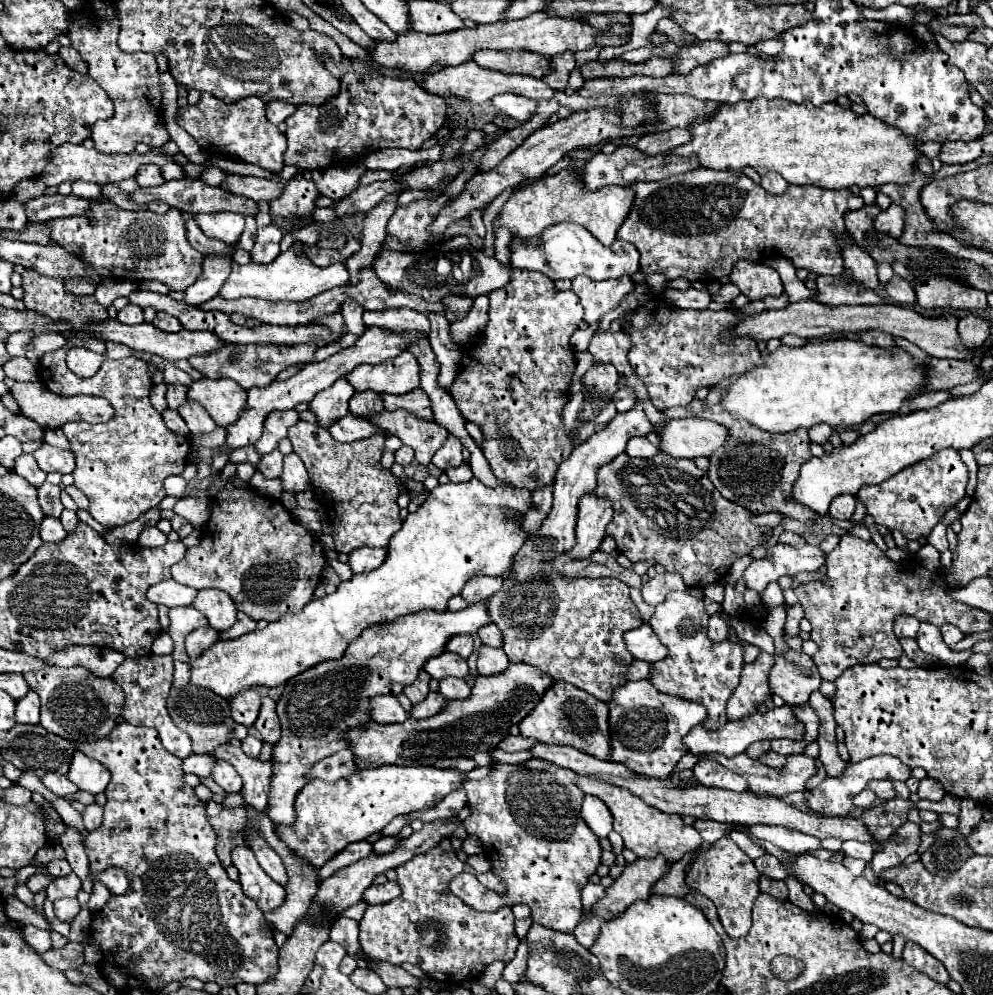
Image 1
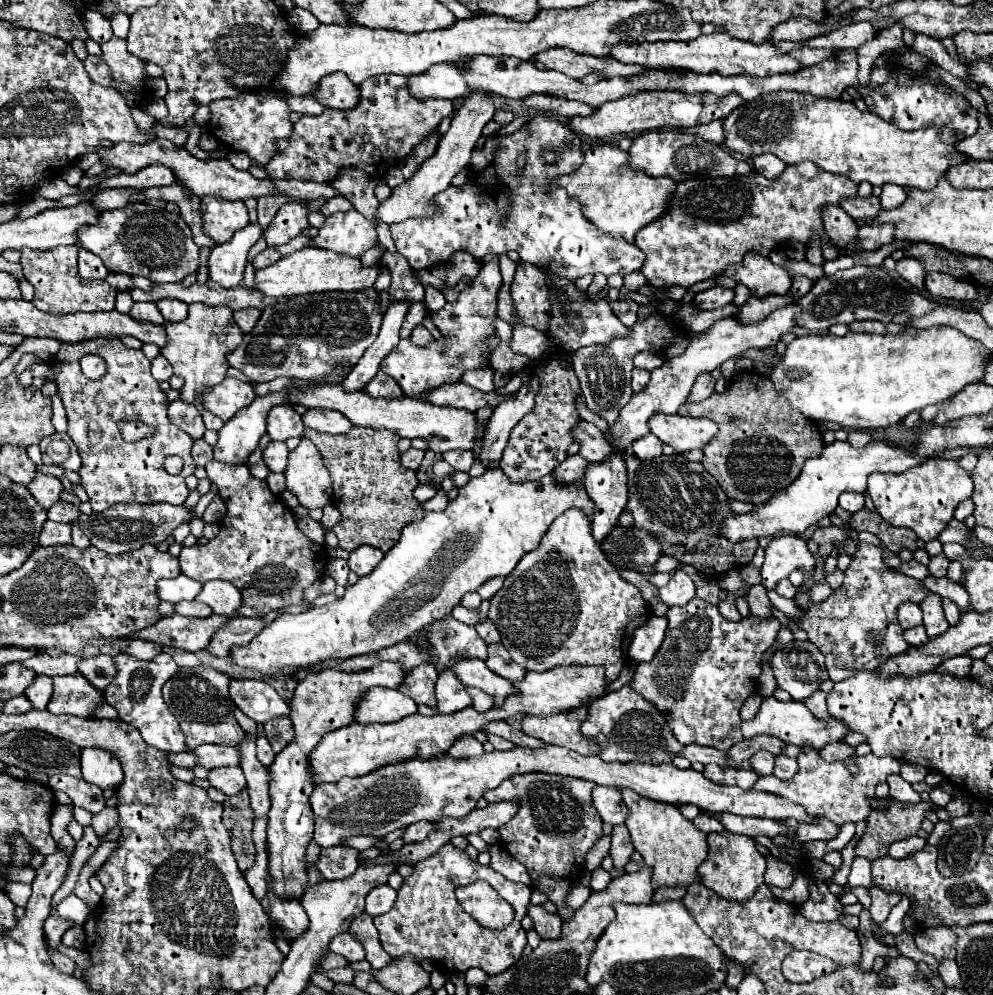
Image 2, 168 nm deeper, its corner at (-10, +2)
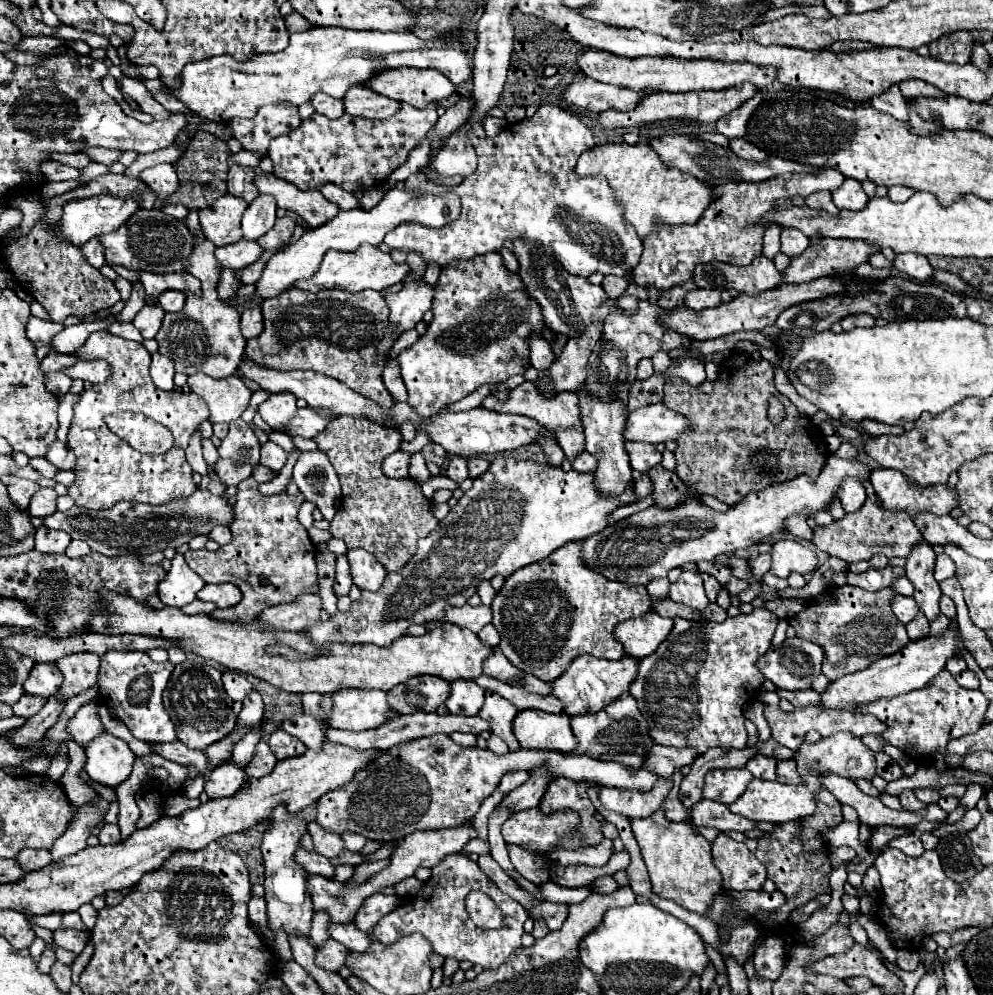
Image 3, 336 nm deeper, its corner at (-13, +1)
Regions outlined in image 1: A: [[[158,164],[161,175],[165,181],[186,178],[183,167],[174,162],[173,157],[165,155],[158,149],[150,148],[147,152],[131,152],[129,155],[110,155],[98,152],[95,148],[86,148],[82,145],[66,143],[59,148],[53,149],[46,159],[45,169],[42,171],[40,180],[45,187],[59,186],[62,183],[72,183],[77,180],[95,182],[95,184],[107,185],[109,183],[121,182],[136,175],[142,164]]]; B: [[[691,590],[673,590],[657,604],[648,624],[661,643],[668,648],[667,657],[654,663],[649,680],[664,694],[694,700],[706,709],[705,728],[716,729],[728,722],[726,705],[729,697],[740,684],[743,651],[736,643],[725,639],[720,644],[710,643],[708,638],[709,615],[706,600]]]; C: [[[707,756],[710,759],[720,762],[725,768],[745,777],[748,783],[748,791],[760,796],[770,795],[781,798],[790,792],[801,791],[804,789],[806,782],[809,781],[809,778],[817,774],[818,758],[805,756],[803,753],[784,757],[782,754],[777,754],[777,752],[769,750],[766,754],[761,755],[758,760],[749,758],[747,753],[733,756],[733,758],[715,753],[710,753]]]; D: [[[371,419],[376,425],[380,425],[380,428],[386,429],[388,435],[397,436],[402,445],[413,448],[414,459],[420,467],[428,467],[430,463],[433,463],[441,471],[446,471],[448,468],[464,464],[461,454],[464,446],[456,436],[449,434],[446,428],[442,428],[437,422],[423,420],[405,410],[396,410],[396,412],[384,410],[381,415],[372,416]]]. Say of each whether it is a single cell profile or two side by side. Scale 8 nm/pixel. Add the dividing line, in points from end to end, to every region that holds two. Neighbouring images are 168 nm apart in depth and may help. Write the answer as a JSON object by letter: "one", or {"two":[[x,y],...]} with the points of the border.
{"A":"one","B":"one","C":{"two":[[786,757],[784,763],[777,767],[772,767],[758,760]]},"D":{"two":[[449,434],[432,455],[432,462]]}}

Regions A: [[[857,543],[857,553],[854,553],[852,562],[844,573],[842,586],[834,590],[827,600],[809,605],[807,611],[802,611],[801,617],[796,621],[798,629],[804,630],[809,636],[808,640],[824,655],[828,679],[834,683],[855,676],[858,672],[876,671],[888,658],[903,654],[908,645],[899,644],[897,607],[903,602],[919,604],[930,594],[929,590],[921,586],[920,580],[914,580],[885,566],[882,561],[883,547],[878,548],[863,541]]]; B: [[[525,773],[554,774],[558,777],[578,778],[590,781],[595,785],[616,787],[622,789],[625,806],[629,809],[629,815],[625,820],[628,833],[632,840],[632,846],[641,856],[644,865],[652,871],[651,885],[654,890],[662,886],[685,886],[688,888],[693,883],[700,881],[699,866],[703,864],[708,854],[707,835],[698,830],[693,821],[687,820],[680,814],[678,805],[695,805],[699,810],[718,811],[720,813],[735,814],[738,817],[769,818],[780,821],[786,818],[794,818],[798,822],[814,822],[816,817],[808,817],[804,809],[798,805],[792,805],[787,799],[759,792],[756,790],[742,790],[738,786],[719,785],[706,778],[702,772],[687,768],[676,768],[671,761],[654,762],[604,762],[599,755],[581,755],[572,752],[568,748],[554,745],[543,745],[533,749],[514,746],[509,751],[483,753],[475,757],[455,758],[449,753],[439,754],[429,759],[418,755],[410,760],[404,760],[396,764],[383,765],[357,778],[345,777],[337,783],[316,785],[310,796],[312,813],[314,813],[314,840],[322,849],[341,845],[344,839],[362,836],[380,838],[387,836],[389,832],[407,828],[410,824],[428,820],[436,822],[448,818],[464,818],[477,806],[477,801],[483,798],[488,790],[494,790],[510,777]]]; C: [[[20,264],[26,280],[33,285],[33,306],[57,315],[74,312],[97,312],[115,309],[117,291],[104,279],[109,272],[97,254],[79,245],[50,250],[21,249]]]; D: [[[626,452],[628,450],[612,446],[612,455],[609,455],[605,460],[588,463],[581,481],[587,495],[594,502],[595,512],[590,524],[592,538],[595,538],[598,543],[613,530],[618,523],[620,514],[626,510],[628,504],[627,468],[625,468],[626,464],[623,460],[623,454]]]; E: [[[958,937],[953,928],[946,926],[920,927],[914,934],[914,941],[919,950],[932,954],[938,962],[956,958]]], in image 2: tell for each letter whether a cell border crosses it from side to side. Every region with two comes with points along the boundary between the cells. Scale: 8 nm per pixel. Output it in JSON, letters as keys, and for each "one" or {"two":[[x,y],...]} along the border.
{"A":"one","B":{"two":[[622,789],[632,789],[645,797],[673,804],[676,807]]},"C":{"two":[[79,246],[77,248],[77,273],[88,281],[95,279],[103,280]]},"D":"one","E":"one"}

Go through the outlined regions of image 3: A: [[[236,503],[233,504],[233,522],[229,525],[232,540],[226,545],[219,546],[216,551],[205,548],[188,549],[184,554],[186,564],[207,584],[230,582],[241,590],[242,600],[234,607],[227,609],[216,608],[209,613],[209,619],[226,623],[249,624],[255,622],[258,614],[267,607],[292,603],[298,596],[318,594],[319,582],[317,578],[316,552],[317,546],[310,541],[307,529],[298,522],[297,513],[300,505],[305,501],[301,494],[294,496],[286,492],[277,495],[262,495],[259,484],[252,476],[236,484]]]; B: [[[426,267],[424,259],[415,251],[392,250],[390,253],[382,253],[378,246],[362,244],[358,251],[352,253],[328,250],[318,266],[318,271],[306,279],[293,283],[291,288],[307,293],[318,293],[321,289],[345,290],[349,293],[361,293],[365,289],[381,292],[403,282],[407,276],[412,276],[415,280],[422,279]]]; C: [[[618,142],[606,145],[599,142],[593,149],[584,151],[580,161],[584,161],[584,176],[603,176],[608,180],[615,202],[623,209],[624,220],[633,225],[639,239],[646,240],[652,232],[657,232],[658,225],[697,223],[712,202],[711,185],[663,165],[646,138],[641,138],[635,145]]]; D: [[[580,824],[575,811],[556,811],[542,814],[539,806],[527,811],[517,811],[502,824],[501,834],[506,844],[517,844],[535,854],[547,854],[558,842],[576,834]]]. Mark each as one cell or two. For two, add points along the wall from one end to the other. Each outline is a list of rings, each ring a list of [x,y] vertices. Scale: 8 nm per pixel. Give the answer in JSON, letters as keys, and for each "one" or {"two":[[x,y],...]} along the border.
{"A":"one","B":{"two":[[390,253],[389,255],[396,262],[404,262],[407,265],[409,275]]},"C":"one","D":"one"}

